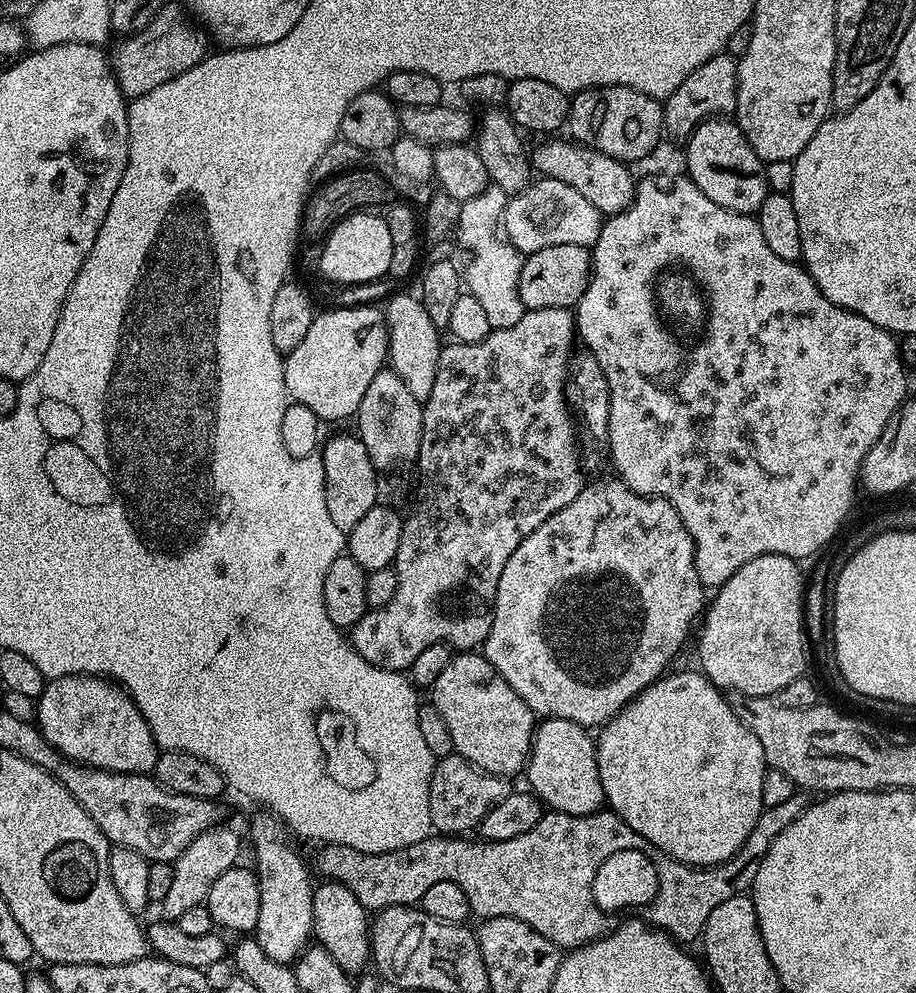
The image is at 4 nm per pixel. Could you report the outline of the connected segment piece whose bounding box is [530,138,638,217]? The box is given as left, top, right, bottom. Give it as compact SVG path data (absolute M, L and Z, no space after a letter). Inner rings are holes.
M560 138L545 139L548 140L545 144L531 149L530 163L541 177L574 186L574 190L578 190L578 194L582 194L605 217L617 216L632 205L638 180L632 177L628 169L631 167L625 161L610 158L596 148L589 148L587 144L577 144L568 138L556 139Z

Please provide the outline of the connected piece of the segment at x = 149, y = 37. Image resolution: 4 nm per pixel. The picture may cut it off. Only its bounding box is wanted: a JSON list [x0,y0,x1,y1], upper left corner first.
[110,8,209,98]

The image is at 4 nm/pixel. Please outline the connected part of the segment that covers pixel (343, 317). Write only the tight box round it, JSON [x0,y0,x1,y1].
[283,308,388,422]

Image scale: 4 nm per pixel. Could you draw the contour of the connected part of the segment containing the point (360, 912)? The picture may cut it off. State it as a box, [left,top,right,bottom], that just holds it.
[312,880,370,974]

